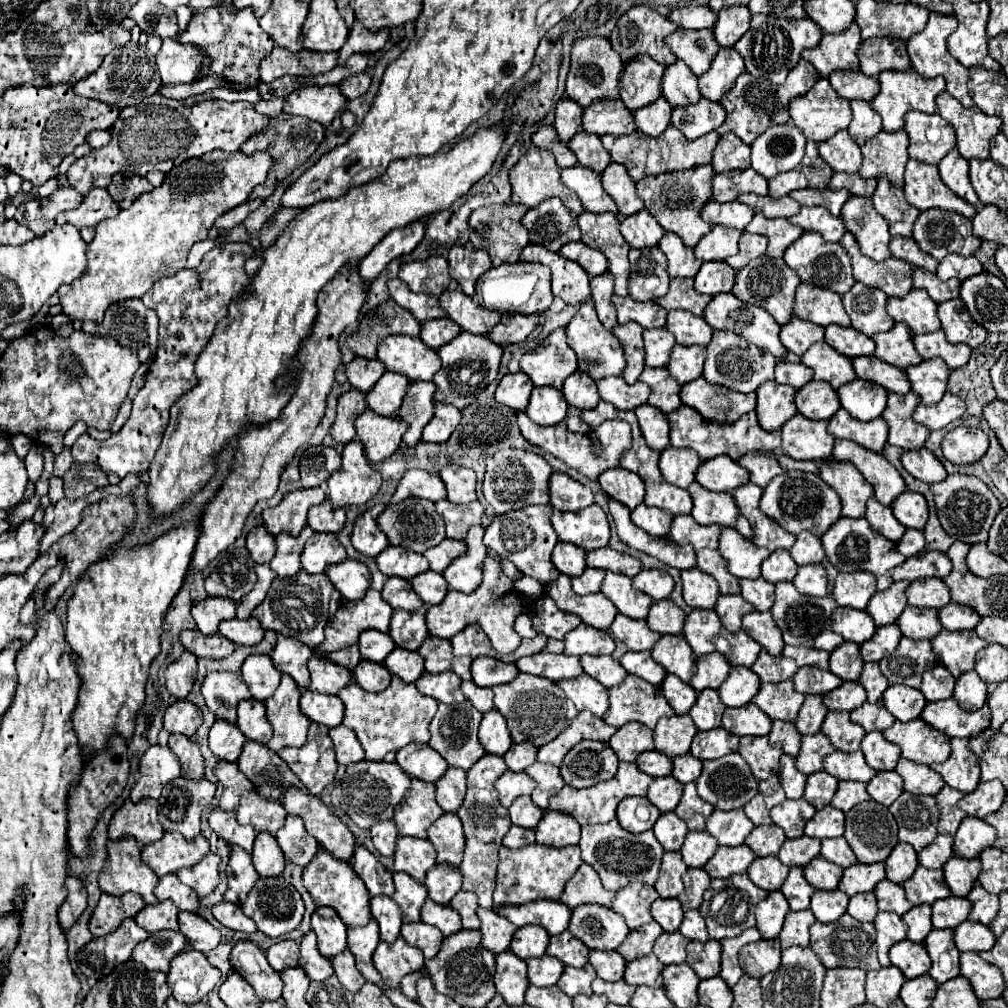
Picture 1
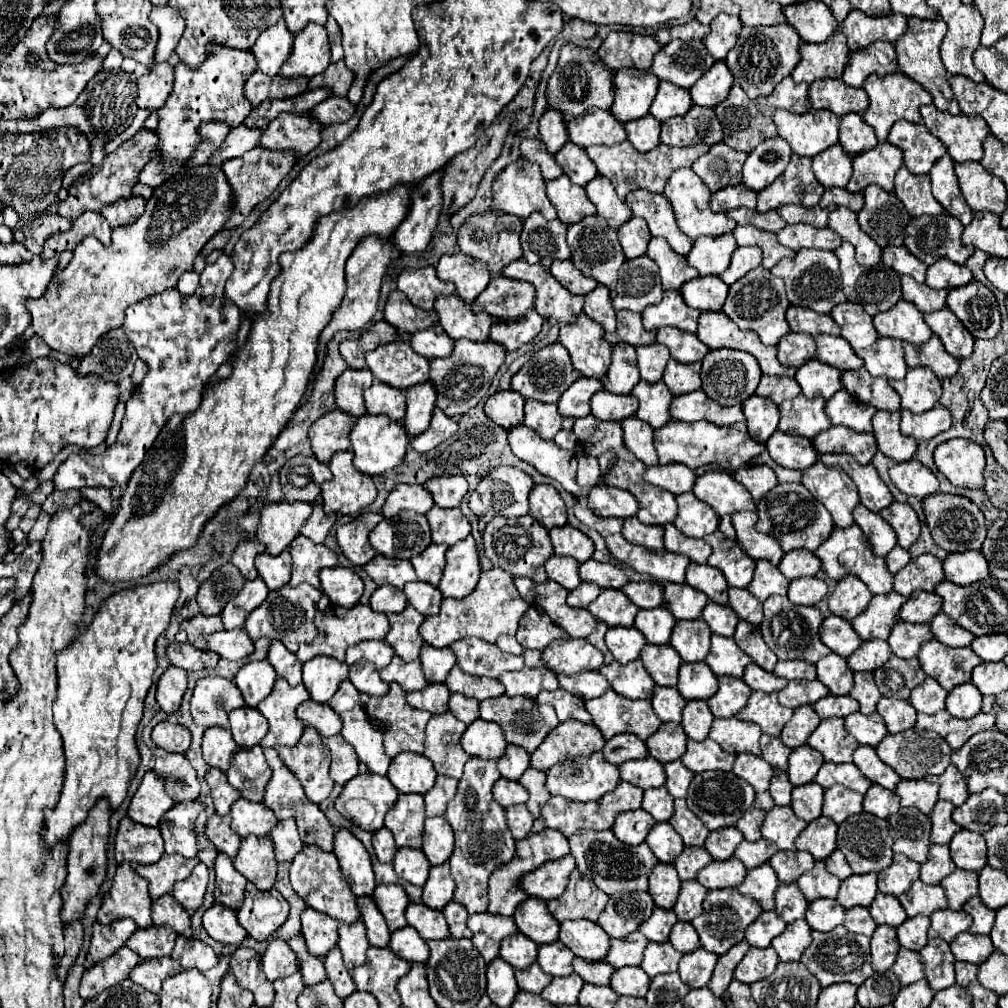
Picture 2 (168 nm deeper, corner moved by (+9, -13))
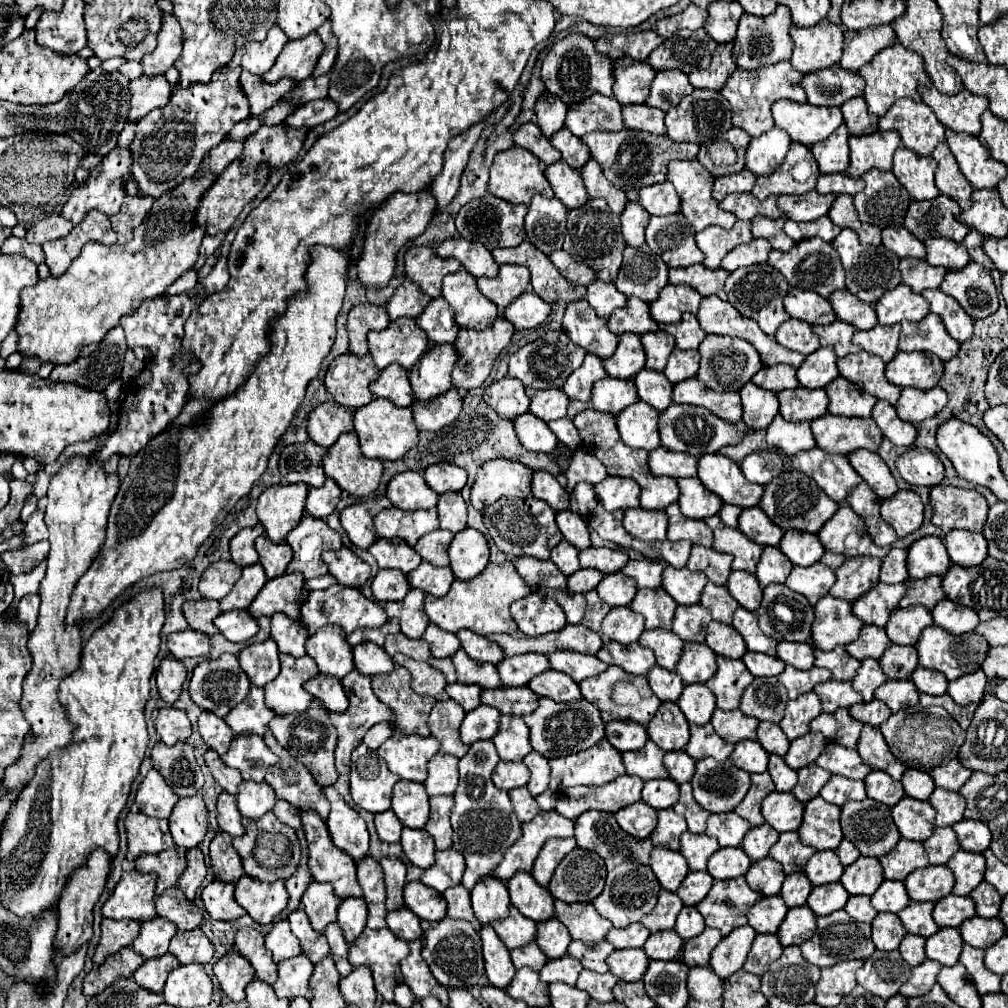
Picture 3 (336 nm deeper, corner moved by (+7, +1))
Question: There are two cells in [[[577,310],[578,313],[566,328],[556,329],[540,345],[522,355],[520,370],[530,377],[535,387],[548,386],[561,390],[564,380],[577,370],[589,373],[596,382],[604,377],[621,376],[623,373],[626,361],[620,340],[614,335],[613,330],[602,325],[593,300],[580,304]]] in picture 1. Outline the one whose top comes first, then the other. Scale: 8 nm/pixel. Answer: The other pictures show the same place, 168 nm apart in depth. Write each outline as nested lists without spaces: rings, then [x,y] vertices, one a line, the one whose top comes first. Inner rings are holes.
[[[593,300],[580,304],[578,313],[568,323],[566,329],[568,345],[576,352],[578,371],[589,373],[596,382],[604,377],[621,376],[626,366],[624,353],[620,340],[614,335],[613,330],[606,329],[598,319]]]
[[[565,328],[550,333],[521,358],[520,370],[530,377],[535,387],[561,390],[564,380],[578,370],[576,352],[568,345]]]

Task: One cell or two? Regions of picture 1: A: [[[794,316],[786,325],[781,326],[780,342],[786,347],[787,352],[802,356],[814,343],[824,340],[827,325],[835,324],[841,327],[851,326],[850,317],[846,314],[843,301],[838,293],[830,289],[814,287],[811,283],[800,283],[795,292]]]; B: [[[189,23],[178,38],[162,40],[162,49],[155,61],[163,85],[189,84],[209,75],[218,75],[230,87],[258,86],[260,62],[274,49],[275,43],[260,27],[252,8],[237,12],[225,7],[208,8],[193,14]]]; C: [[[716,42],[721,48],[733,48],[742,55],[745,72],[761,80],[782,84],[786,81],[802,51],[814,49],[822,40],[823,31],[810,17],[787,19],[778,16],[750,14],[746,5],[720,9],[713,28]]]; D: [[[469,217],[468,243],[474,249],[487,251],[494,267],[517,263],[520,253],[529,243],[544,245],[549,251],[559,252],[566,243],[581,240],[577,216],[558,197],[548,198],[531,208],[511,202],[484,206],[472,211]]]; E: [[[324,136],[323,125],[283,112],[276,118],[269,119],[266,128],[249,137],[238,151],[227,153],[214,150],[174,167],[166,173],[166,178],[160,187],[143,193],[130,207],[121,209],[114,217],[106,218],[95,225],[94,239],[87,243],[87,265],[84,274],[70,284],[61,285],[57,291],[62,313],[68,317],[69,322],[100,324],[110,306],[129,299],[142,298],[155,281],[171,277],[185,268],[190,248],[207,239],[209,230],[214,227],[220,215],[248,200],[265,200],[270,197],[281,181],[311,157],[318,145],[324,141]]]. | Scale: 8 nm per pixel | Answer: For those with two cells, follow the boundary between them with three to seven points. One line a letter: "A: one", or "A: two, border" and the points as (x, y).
A: two, border (794, 316), (812, 320), (824, 328)
B: two, border (176, 38), (182, 43), (196, 46), (207, 57), (209, 64), (196, 77), (197, 79)
C: two, border (752, 15), (749, 27), (733, 47)
D: two, border (529, 208), (520, 220), (528, 234), (529, 242)
E: two, border (238, 150), (249, 155), (262, 151), (273, 160), (265, 179), (252, 190), (249, 199)

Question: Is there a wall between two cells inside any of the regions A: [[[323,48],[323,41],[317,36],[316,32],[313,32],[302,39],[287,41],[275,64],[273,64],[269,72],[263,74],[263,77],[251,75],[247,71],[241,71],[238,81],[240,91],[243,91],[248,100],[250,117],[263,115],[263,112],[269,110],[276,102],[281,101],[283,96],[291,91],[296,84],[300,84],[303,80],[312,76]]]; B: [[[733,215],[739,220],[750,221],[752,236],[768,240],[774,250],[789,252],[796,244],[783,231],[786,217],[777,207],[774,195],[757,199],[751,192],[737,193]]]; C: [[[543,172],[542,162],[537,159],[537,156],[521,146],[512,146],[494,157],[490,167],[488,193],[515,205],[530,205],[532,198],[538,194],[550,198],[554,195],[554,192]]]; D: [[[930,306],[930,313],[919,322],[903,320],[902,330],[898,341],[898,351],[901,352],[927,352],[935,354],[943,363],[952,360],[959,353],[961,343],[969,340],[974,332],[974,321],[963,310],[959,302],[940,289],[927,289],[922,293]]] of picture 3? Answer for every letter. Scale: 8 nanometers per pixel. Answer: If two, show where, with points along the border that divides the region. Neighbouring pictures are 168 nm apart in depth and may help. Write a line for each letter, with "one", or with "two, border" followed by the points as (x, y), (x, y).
A: two, border (263, 77), (262, 79), (267, 83), (275, 83), (280, 78), (289, 78), (296, 83)
B: two, border (783, 217), (772, 218), (765, 215), (755, 215), (749, 220)
C: one
D: two, border (930, 313), (934, 312), (942, 321), (946, 331), (960, 343)

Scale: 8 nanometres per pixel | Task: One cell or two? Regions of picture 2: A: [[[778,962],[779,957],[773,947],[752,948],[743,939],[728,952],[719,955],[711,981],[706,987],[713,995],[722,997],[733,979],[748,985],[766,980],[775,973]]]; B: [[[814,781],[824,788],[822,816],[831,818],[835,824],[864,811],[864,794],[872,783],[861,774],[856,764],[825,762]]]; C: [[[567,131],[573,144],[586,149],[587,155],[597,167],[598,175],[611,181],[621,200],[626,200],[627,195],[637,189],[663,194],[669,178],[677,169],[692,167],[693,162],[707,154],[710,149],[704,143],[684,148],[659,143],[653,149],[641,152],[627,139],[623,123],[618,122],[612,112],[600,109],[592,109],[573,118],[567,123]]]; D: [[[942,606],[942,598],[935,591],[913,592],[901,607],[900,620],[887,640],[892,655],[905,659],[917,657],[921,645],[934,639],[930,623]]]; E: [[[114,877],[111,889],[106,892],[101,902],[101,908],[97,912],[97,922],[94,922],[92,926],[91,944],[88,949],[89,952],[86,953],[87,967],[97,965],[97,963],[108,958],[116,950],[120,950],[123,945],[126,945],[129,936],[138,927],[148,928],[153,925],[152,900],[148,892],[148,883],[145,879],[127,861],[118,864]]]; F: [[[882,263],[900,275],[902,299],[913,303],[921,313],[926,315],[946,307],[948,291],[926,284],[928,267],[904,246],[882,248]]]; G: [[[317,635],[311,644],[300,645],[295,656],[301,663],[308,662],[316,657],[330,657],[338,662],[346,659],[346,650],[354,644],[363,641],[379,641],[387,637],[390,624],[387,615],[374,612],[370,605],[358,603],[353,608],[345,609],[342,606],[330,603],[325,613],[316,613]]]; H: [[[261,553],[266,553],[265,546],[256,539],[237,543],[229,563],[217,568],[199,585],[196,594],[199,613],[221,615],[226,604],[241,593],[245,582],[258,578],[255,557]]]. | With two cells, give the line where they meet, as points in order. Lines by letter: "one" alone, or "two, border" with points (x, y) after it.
A: two, border (751, 948), (736, 964), (733, 971), (734, 978)
B: two, border (824, 789), (833, 784), (840, 784), (863, 795)
C: two, border (626, 139), (614, 145), (593, 144), (586, 149)
D: two, border (900, 619), (907, 622), (929, 623)
E: two, border (97, 922), (109, 923), (118, 917), (129, 917), (138, 926)
F: two, border (900, 275), (909, 275), (917, 281), (925, 283)
G: one
H: two, border (230, 560), (230, 563), (246, 580)

